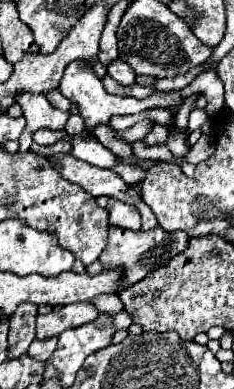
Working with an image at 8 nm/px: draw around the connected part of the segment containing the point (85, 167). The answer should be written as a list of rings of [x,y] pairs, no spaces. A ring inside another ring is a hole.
[[[56,154],[54,158],[62,164],[60,174],[64,176],[64,180],[70,180],[72,184],[82,186],[86,192],[90,192],[96,198],[108,196],[136,206],[142,216],[142,230],[152,230],[158,226],[150,206],[146,206],[144,200],[138,196],[138,192],[132,190],[132,186],[126,184],[116,172],[76,160],[72,154]]]

